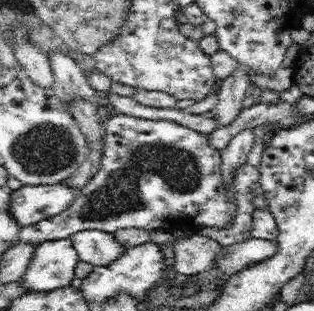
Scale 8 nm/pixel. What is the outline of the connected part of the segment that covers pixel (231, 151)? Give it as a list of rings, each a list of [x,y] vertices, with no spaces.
[[[253,126],[241,128],[229,141],[229,144],[223,150],[220,150],[223,176],[225,181],[227,181],[227,187],[229,189],[233,190],[231,174],[237,166],[246,163],[247,154],[253,148],[253,136],[255,136]]]

